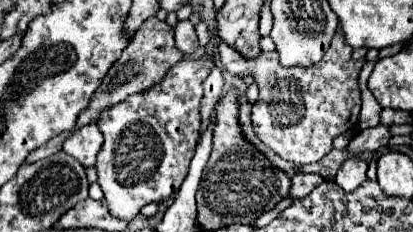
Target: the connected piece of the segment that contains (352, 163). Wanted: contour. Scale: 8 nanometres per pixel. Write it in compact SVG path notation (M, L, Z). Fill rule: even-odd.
M350 157L344 161L344 165L340 167L340 171L336 173L334 181L346 191L354 191L358 189L364 181L366 181L366 161L360 159L360 157Z

